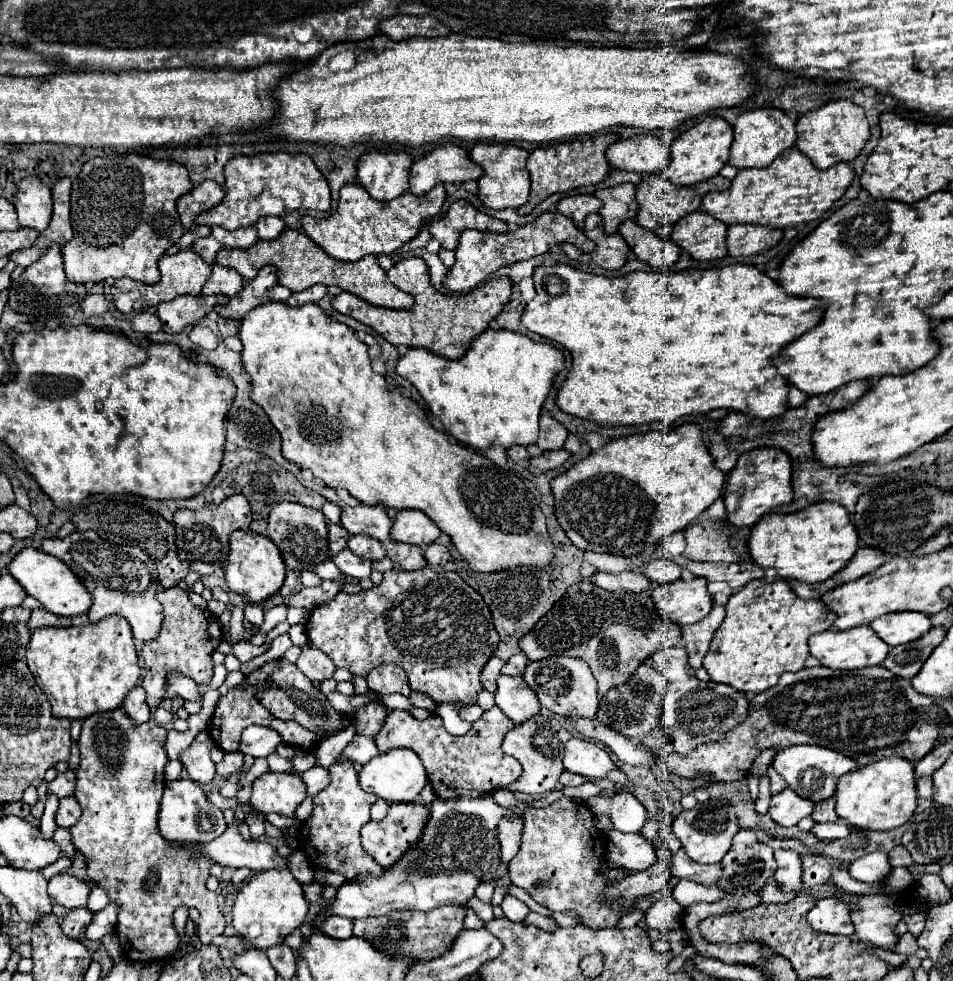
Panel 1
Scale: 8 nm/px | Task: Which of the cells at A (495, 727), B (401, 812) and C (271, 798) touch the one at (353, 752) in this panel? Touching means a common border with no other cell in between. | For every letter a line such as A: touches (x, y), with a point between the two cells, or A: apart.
A: touches (375, 745)
B: apart
C: apart

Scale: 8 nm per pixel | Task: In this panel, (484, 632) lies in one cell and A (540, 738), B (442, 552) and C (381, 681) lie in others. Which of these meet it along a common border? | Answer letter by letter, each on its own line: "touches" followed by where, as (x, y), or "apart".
A: apart
B: touches (434, 566)
C: touches (399, 666)

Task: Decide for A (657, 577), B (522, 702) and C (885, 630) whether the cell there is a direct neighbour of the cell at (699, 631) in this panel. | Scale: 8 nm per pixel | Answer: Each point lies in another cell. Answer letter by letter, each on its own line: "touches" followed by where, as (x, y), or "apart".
A: apart
B: apart
C: apart

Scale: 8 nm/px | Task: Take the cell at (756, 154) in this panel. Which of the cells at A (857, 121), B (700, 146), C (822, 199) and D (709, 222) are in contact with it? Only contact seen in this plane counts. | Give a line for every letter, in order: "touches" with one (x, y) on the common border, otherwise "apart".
A: touches (796, 133)
B: touches (731, 144)
C: touches (768, 164)
D: apart

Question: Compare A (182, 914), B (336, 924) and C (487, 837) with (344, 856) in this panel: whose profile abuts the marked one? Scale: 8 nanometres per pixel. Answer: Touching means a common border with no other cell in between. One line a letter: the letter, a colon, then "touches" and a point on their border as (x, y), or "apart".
A: apart
B: apart
C: touches (375, 875)

